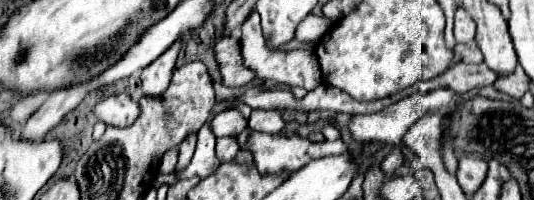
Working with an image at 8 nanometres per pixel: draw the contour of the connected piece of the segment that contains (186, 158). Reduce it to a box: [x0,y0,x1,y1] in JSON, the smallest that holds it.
[177,134,195,170]

